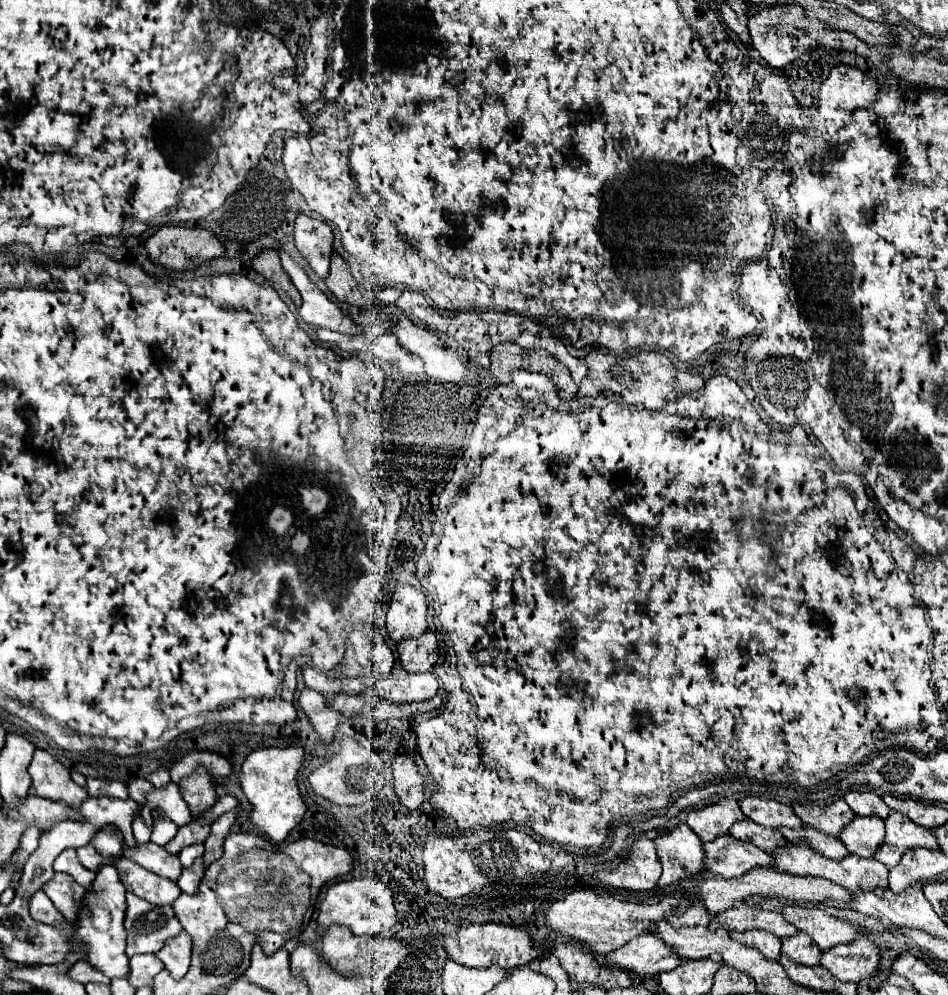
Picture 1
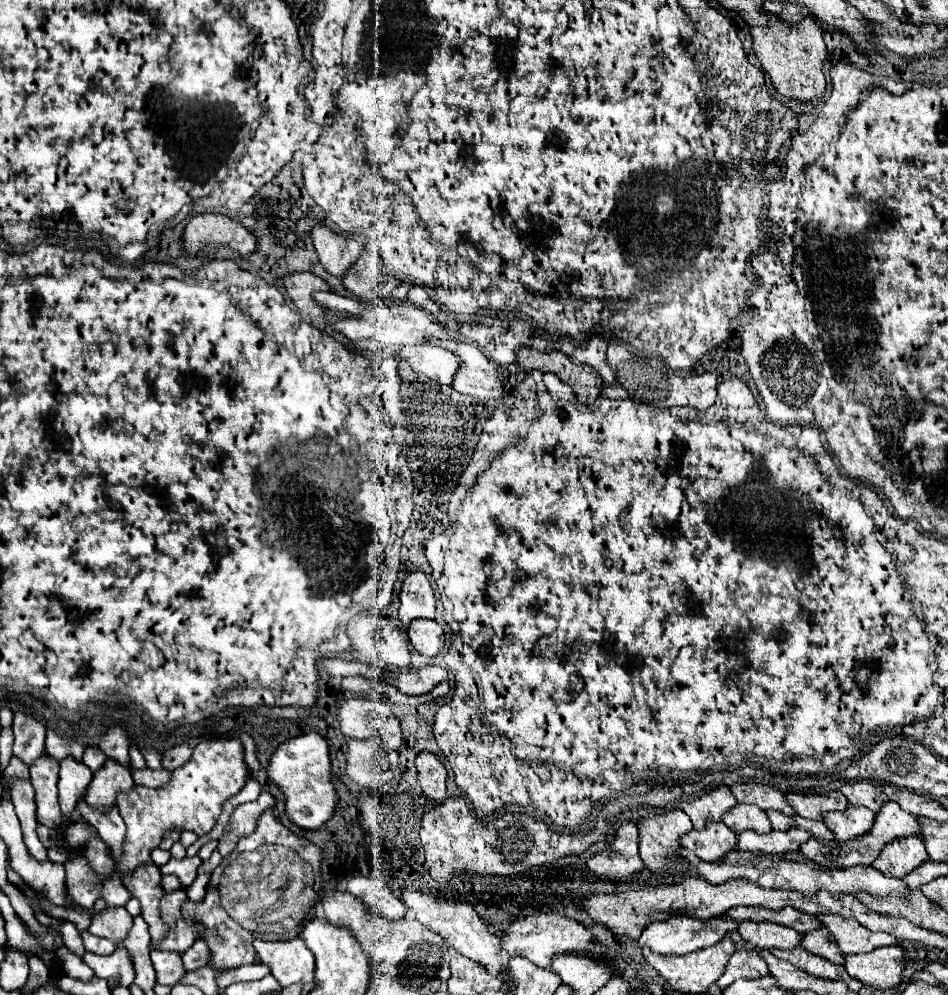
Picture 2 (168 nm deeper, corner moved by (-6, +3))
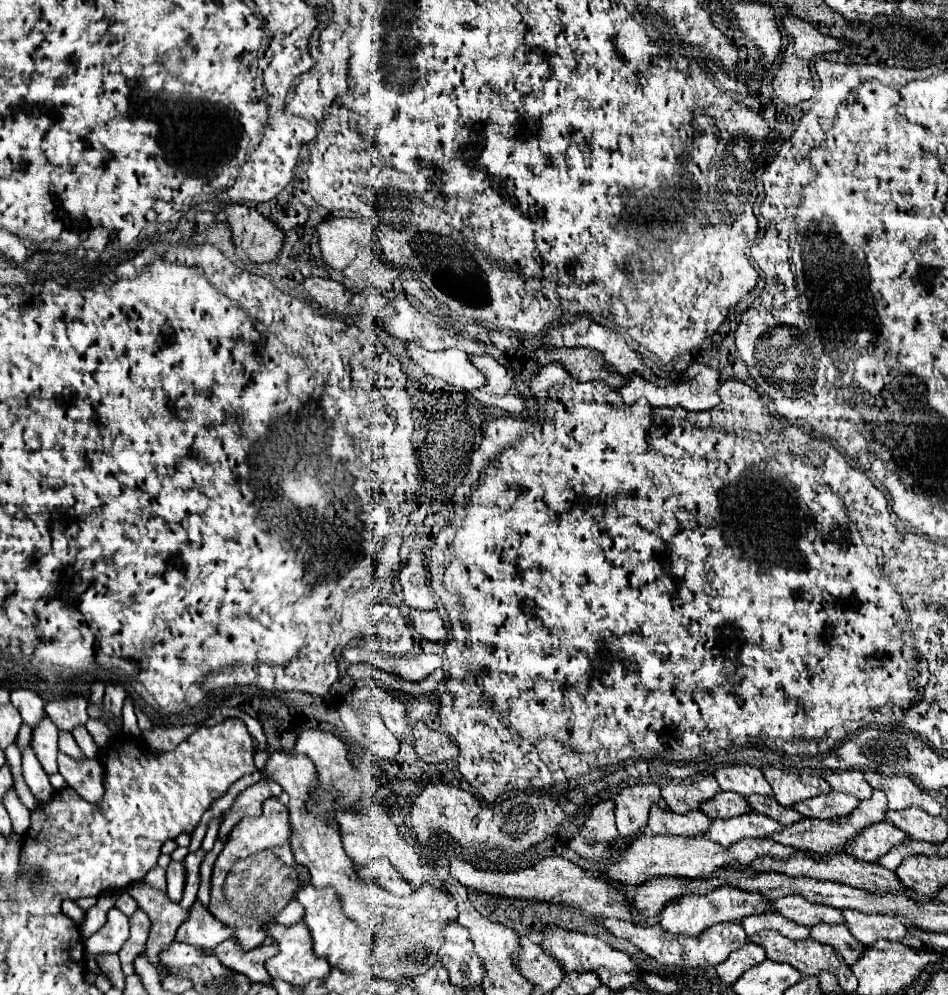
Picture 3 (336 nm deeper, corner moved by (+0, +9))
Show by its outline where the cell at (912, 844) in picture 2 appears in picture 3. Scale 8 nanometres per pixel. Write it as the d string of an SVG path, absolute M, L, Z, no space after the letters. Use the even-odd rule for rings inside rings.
M884 820L856 834L844 850L848 850L848 854L854 854L860 860L876 862L876 858L884 856L892 846L898 846L900 842L904 842L904 838L908 838L908 834L904 834L902 830L896 830L896 826Z

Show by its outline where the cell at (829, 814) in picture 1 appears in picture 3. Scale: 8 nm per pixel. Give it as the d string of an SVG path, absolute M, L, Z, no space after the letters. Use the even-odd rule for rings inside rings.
M764 768L764 778L770 782L774 790L774 798L782 806L792 806L794 802L818 796L818 794L828 794L830 786L824 782L822 776L810 776L810 774L790 774L778 768Z

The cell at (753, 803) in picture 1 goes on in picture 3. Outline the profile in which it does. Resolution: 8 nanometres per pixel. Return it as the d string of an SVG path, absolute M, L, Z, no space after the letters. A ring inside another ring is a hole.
M724 766L714 772L714 778L718 780L722 790L736 792L744 798L750 794L772 796L770 784L762 776L762 772L754 766Z

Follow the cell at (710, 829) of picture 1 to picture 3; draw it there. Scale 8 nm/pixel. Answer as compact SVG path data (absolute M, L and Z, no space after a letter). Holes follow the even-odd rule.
M706 776L694 784L664 782L660 784L660 790L662 790L662 798L666 800L672 812L686 814L688 810L698 810L700 802L704 802L706 798L716 796L720 792L720 786L714 776Z

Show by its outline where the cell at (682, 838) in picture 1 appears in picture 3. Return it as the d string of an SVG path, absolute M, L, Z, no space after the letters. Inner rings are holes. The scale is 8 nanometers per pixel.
M638 782L634 786L620 788L612 794L612 802L618 832L624 838L638 836L644 830L652 804L658 804L662 808L666 806L666 802L660 796L660 788L654 782L650 784Z

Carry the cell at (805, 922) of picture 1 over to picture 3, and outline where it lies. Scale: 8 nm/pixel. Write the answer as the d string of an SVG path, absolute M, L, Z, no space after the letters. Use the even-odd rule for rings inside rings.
M844 910L844 918L850 932L860 942L866 942L866 946L880 938L902 940L908 932L902 922L890 914L860 914L858 910Z

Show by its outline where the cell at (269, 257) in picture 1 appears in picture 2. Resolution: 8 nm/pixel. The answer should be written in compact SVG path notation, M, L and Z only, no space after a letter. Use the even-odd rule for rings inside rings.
M292 272L292 274L286 274L282 278L284 286L286 286L286 292L290 294L292 302L296 304L296 308L306 314L306 316L322 316L322 310L318 308L318 304L314 304L312 300L312 292L314 290L328 290L328 284L314 276L312 272Z

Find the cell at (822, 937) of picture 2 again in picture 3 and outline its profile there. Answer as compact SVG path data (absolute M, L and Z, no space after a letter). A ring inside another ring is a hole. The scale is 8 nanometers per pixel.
M820 924L816 928L812 926L810 936L816 938L820 944L828 944L834 950L838 950L848 966L852 966L856 958L860 958L860 954L864 954L866 950L866 946L858 942L846 926L836 926L836 924Z

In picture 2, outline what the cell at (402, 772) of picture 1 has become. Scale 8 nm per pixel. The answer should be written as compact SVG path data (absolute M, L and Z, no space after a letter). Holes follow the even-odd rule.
M420 752L416 758L418 768L418 784L422 786L422 794L430 802L446 800L446 768L432 752Z

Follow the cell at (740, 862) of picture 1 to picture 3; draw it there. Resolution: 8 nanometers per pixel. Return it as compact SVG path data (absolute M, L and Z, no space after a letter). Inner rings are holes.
M652 806L648 818L648 832L652 834L668 834L668 836L698 836L706 832L710 826L710 818L700 814L700 810L690 810L688 814L676 814L672 810Z

